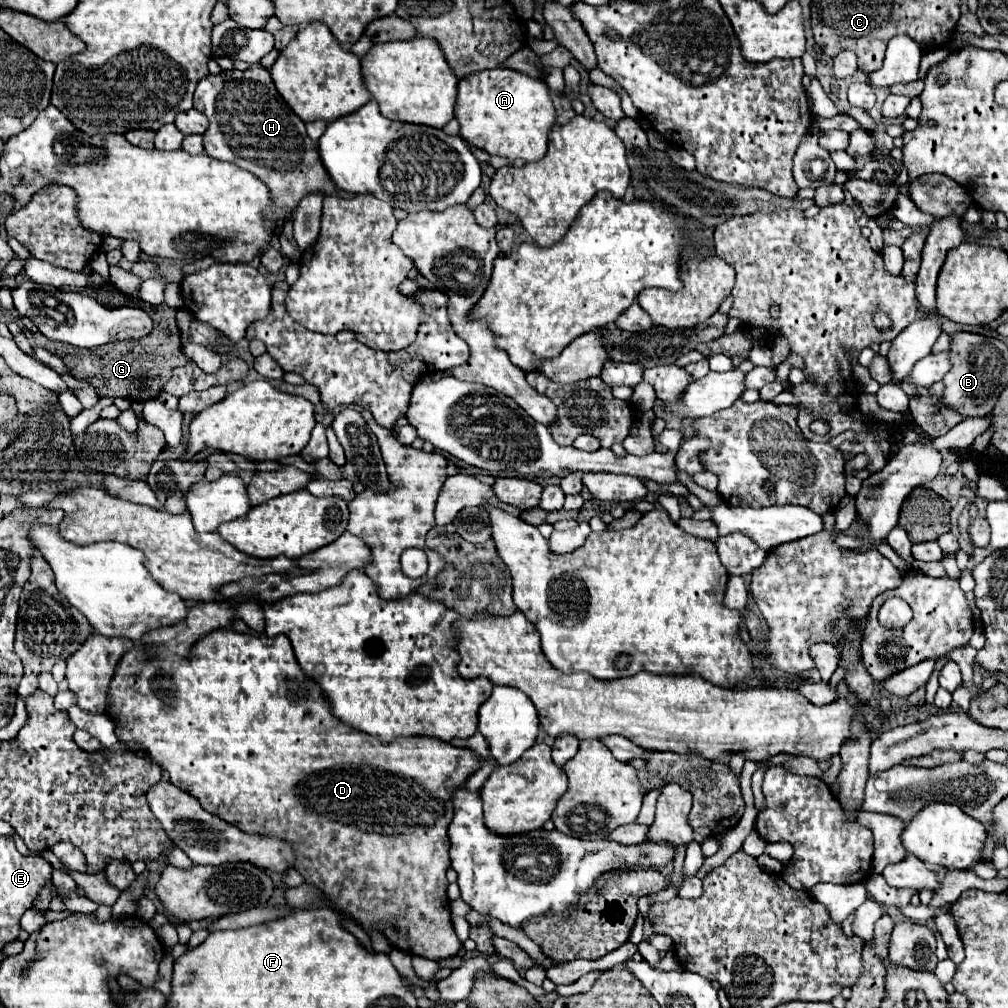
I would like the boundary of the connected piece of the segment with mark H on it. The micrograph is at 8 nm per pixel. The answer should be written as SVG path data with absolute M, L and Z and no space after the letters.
M255 64L245 72L229 70L221 72L219 76L203 78L195 90L195 108L209 118L209 128L203 134L205 152L215 160L237 164L239 168L255 174L263 184L269 186L271 210L267 210L267 218L271 218L271 222L285 222L295 212L301 198L305 198L307 194L337 194L335 182L327 178L327 170L323 170L323 162L319 162L319 144L315 144L307 136L305 122L295 116L285 100L279 96L267 68Z

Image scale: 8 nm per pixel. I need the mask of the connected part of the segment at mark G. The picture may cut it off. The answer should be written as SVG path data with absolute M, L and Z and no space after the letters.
M153 306L147 310L153 318L153 332L147 338L141 338L137 342L117 342L117 344L105 344L101 348L91 350L91 356L87 356L87 362L73 362L77 368L85 370L69 370L79 380L89 380L99 396L121 396L131 402L147 402L153 400L161 388L163 382L171 376L171 370L175 366L187 364L187 356L181 354L181 332L177 328L175 314L177 310L169 306Z

